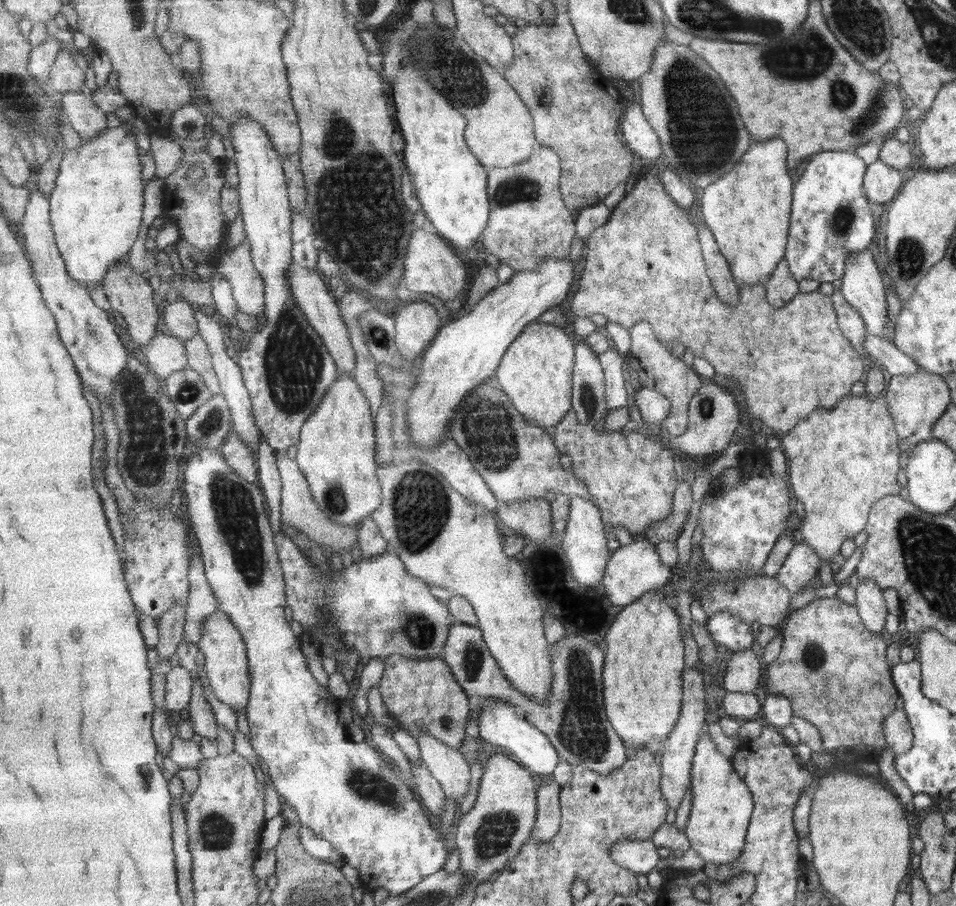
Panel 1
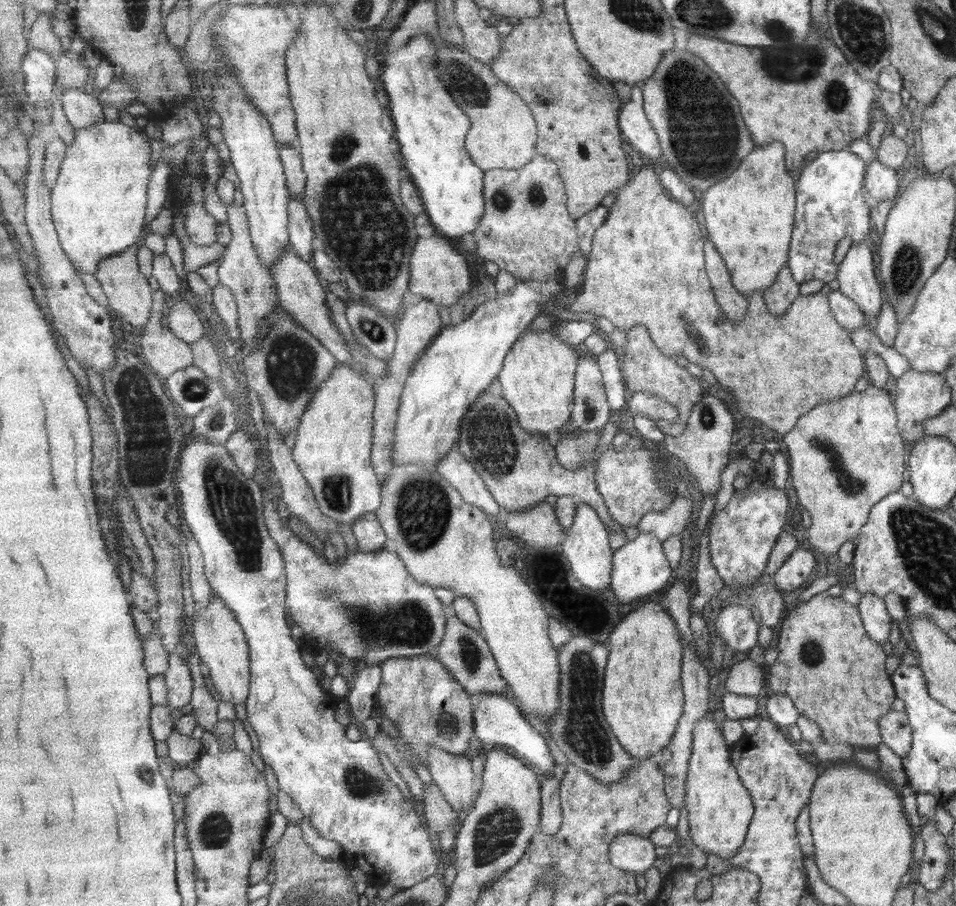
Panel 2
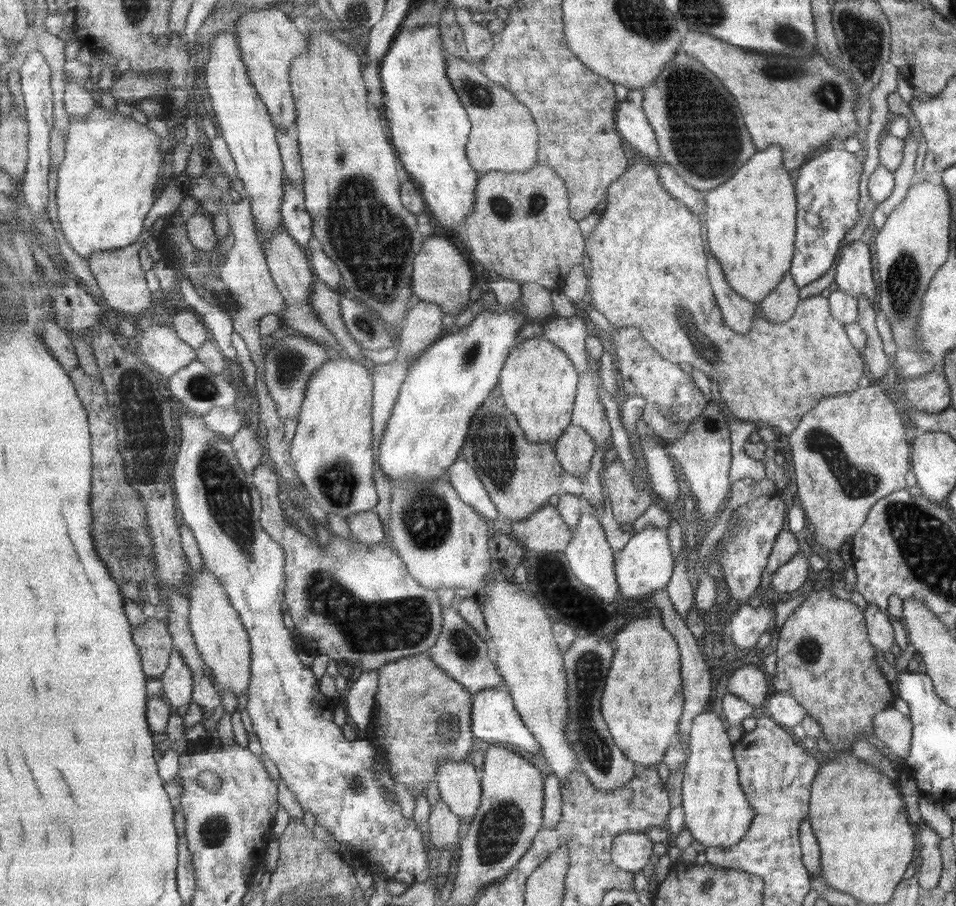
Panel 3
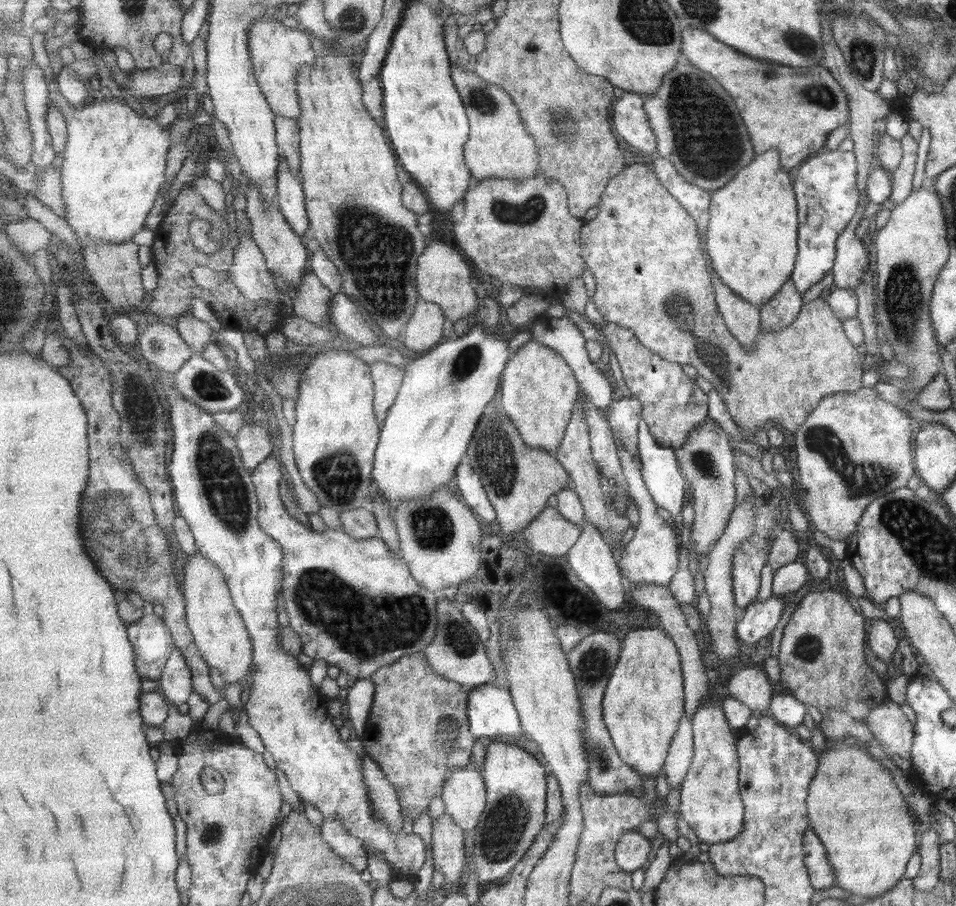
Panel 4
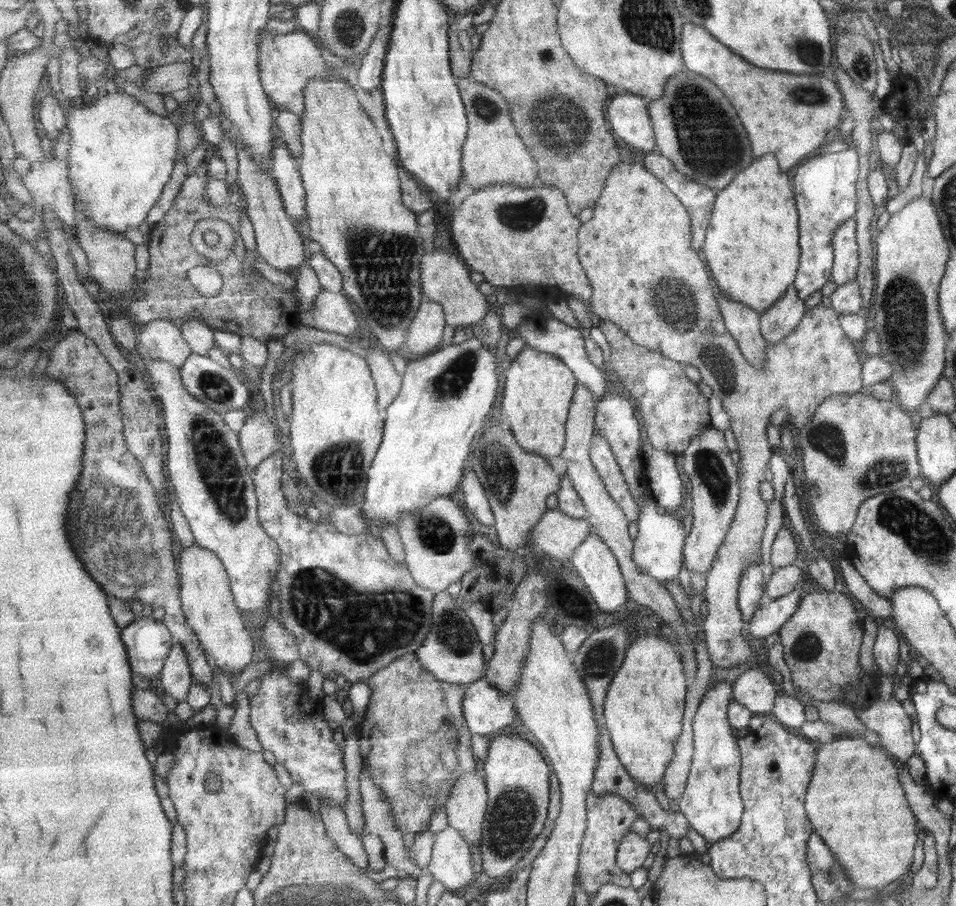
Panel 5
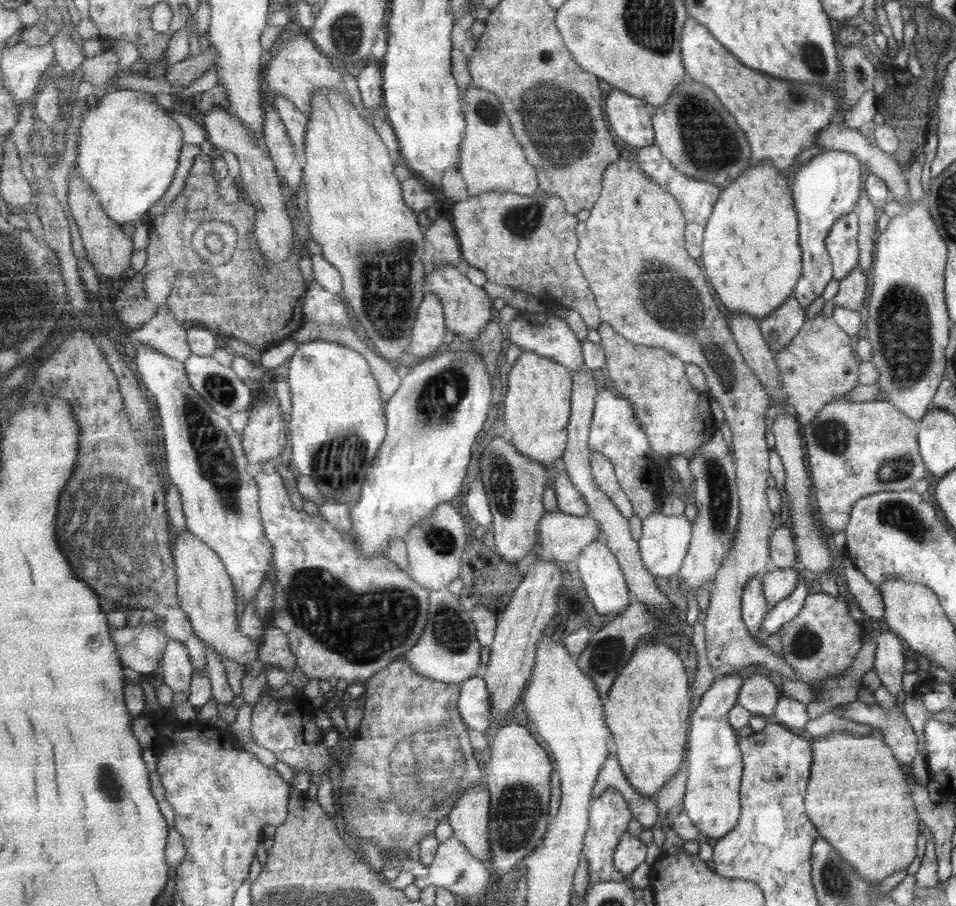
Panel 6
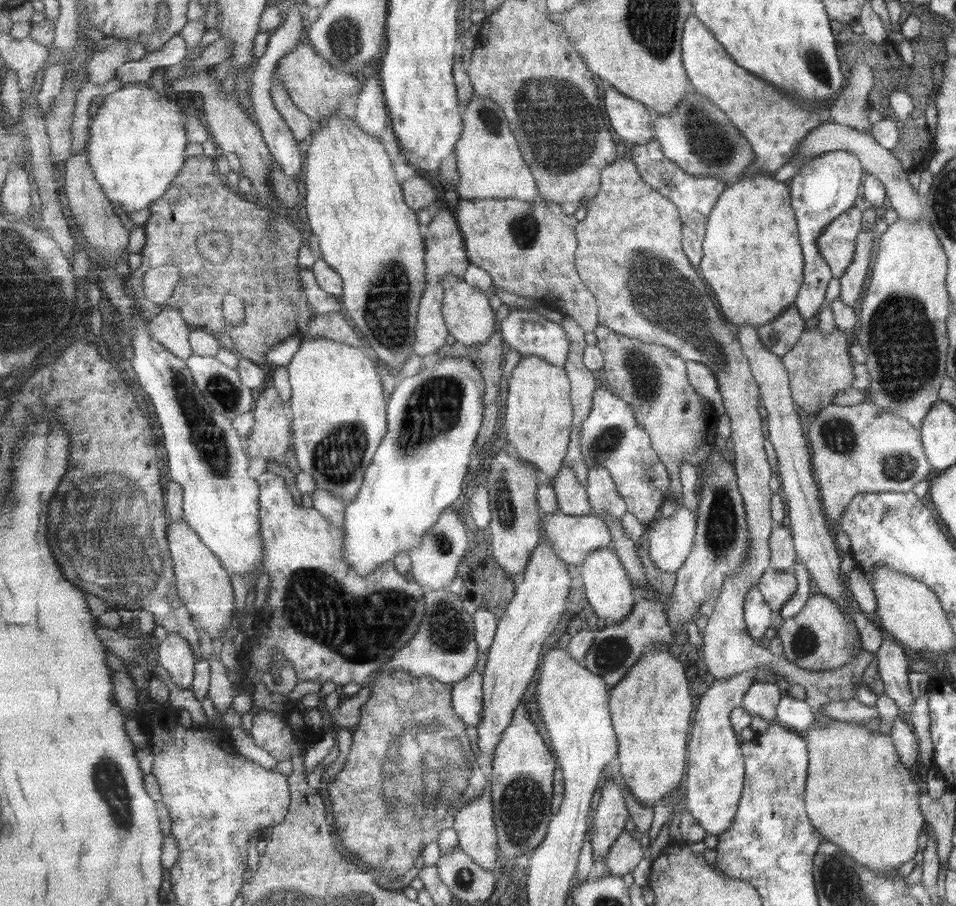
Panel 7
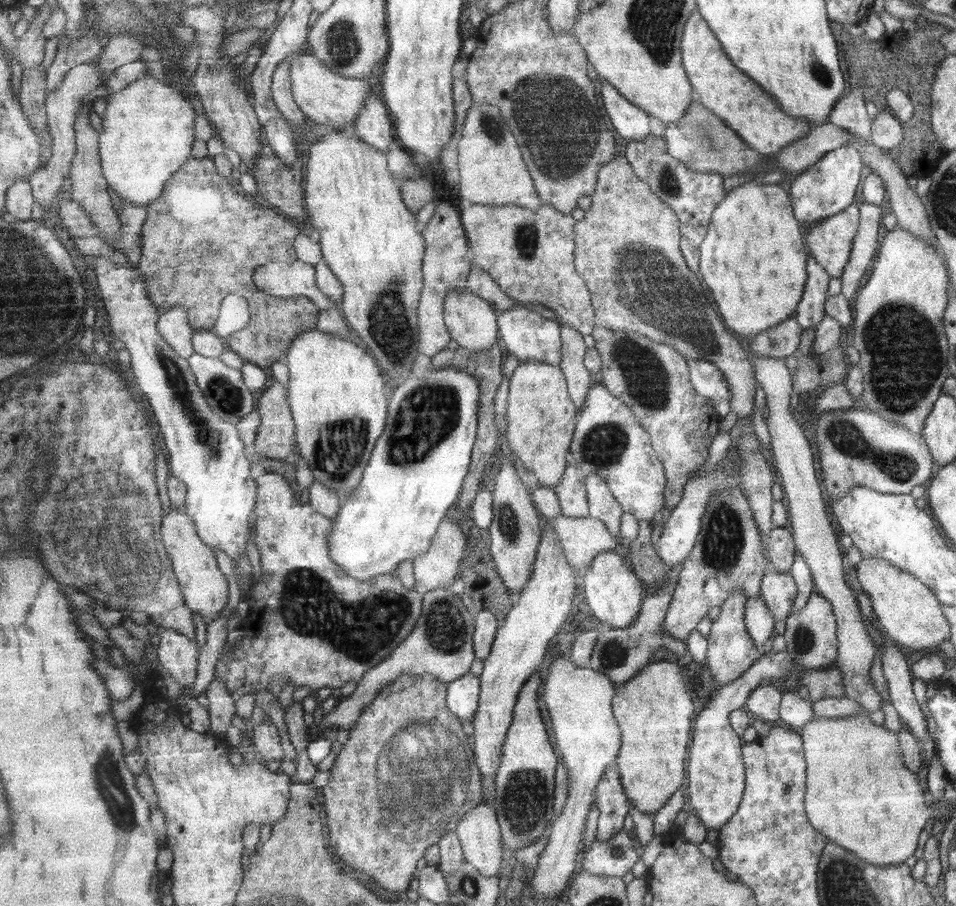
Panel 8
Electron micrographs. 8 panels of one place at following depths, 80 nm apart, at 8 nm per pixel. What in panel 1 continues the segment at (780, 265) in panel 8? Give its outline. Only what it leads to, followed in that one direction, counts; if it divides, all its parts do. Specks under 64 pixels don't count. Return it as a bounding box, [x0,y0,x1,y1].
[697,138,793,286]

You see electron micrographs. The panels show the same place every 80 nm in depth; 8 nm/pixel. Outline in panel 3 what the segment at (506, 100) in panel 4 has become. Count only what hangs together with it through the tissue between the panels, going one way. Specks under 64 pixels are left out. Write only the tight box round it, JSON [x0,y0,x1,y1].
[447,54,539,175]

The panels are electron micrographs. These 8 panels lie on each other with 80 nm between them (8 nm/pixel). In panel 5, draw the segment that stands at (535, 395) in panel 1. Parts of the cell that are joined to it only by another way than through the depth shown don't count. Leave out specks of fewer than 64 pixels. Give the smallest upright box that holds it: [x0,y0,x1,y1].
[502,347,578,459]

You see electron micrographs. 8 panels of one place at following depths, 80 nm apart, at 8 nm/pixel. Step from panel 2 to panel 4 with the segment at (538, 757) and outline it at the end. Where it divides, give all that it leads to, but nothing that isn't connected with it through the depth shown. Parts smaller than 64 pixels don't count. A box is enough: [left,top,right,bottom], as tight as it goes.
[468,683,527,742]

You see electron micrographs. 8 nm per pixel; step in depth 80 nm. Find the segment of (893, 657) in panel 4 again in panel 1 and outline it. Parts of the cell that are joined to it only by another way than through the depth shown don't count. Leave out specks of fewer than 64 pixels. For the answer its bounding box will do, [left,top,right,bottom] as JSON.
[854,580,886,633]

